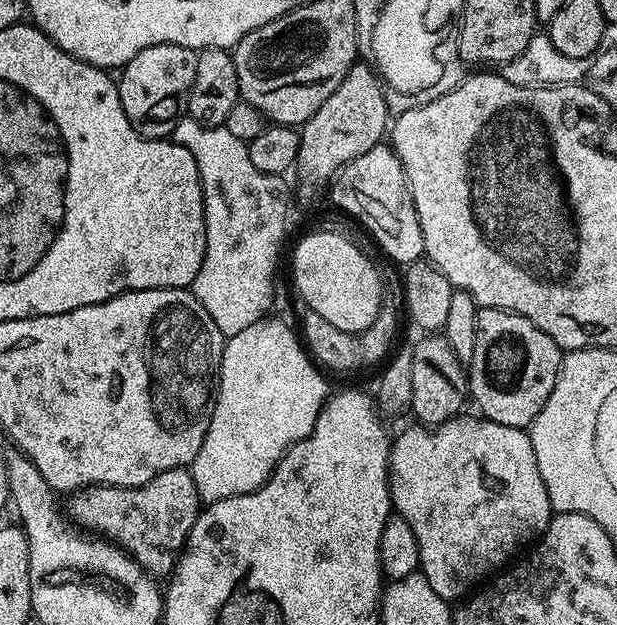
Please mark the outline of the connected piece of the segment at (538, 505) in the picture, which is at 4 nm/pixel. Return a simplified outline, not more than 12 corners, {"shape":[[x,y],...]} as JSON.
{"shape":[[460,414],[390,448],[392,507],[456,602],[554,515],[523,428]]}

